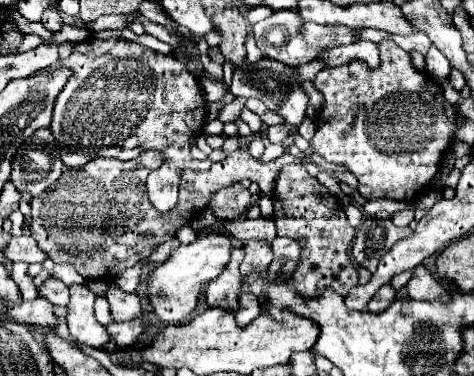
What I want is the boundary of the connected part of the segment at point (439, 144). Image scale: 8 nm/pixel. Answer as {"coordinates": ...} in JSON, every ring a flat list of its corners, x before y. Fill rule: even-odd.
{"coordinates":[[386,39,382,43,378,43,378,49,380,49,380,67,378,69,370,69,366,63,362,61,352,61,352,63,346,63,344,67,330,67,330,69,322,69,316,77,314,77,314,87,324,95,324,103,322,103,322,111,318,113,318,131,316,135,312,137,310,145,312,145,312,151,316,155,320,155,322,159,330,161,330,163,338,163,338,165,344,165,348,167,348,171,352,175,356,175,358,179,358,191,368,199,368,201,376,201,376,199,396,199,396,201,412,201,416,199,422,189,434,179,434,175,438,173,438,163,440,163,440,157,442,153,446,151,450,139,452,139,452,133,444,133,444,131,452,131,452,117,448,115,450,113,450,105,444,101,444,99,434,99,434,83,430,81,430,77,426,77,424,73,420,71,414,71,412,67,412,61,410,61,410,55,400,49,394,41]]}

